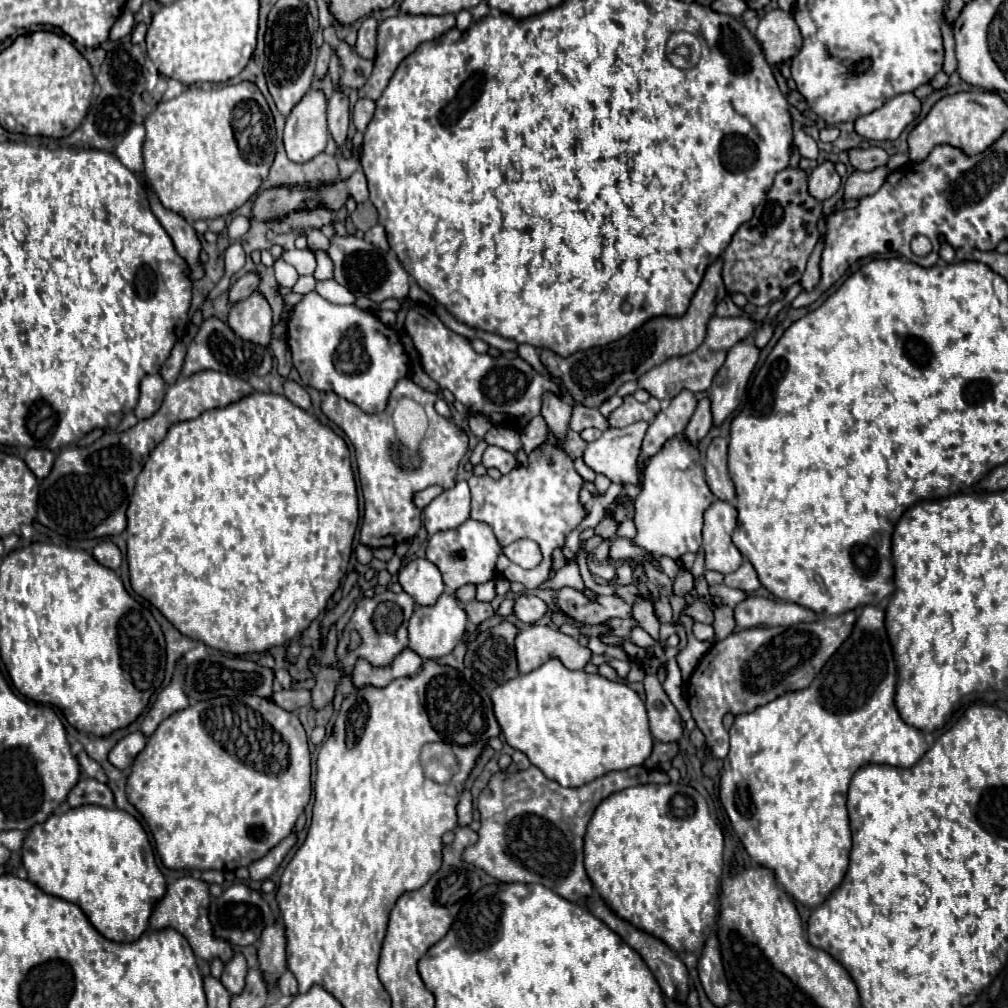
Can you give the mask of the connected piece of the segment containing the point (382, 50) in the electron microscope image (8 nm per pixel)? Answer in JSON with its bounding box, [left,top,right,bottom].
[359,14,455,100]

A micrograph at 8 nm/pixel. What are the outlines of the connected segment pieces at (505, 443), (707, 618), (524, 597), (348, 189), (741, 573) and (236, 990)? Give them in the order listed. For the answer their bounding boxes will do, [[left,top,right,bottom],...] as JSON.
[[485,426,523,456],[685,602,713,624],[513,594,547,624],[343,170,369,202],[725,560,761,594],[221,954,247,996]]

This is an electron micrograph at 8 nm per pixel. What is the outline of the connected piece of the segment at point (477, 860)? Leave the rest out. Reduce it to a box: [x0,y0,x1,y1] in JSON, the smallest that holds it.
[463,766,669,902]

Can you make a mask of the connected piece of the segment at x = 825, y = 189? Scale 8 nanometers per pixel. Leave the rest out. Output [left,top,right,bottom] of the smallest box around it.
[809,162,841,202]

